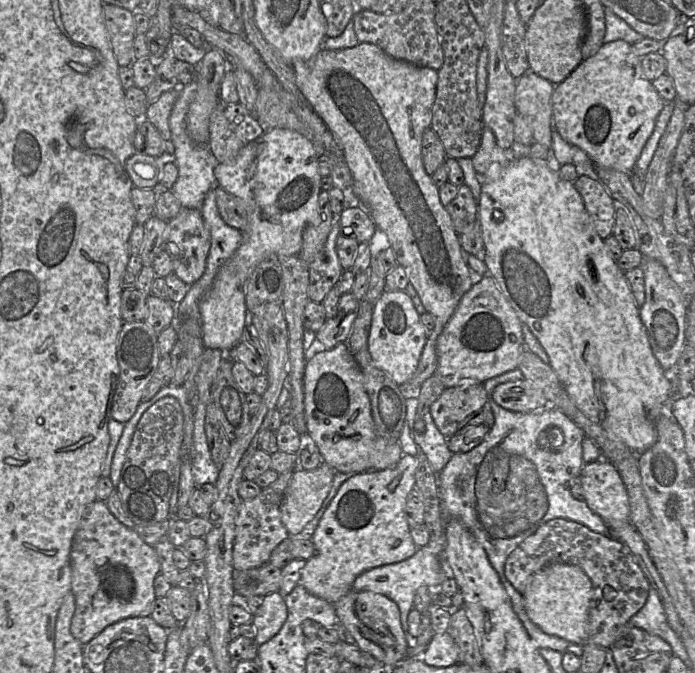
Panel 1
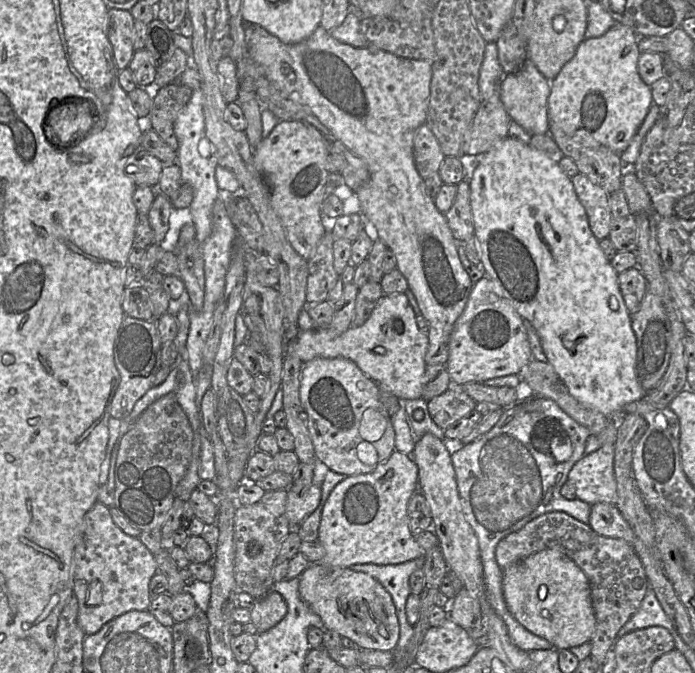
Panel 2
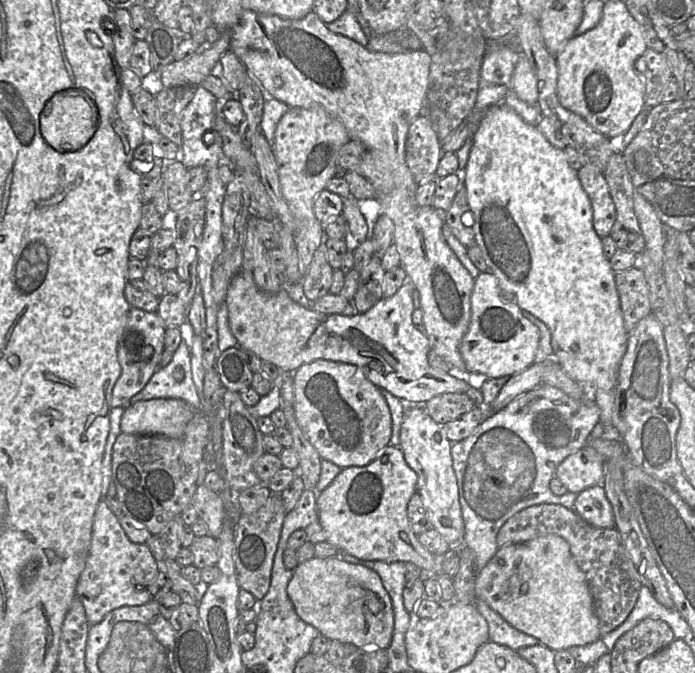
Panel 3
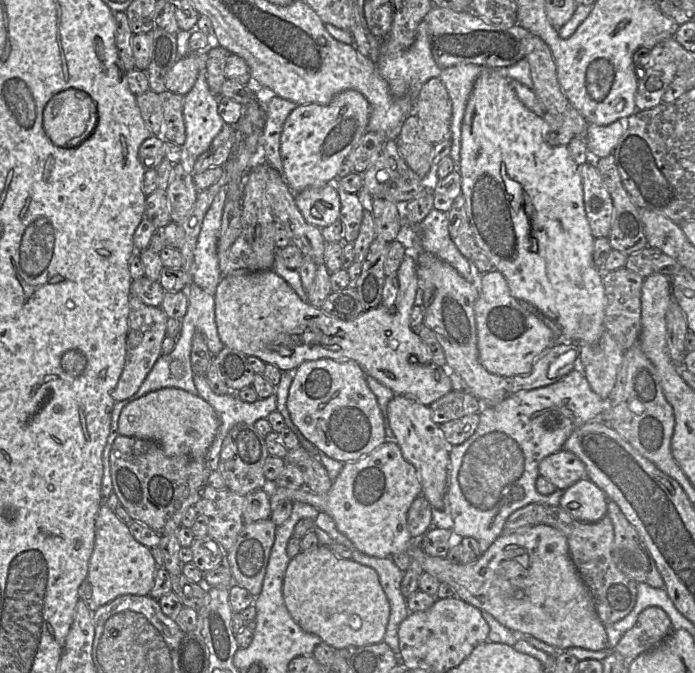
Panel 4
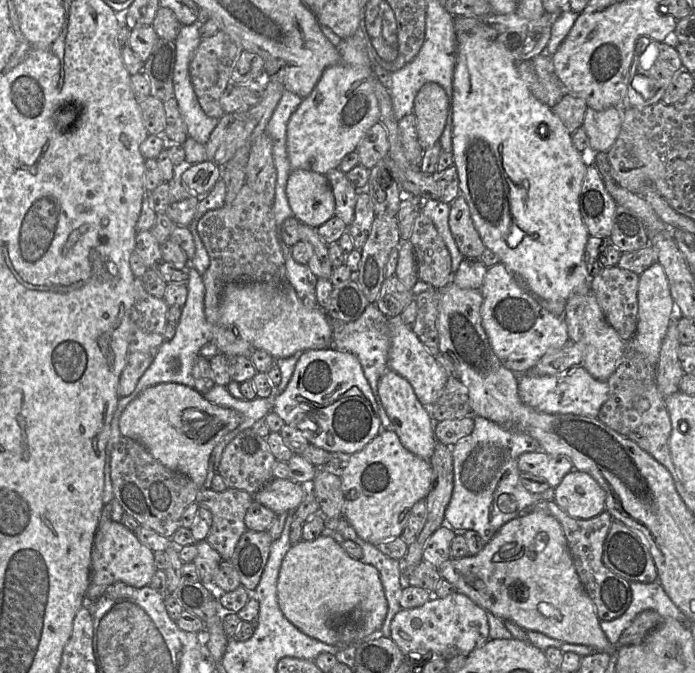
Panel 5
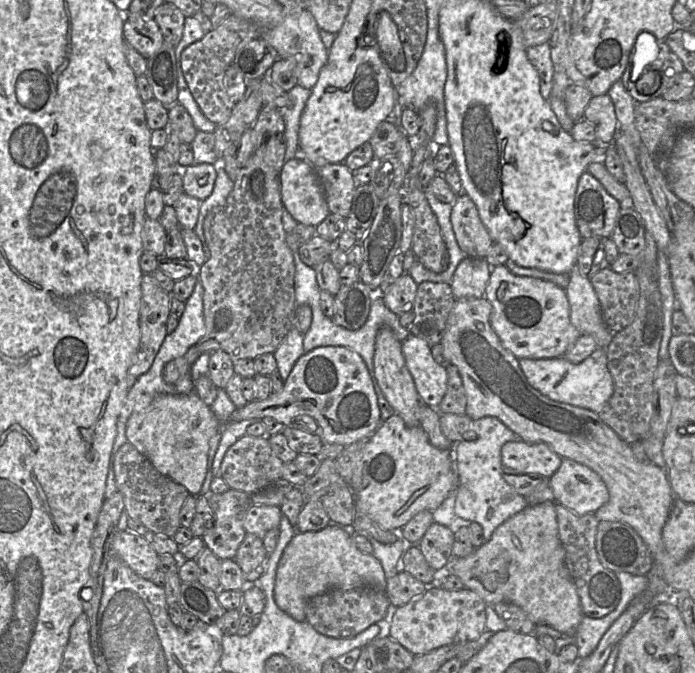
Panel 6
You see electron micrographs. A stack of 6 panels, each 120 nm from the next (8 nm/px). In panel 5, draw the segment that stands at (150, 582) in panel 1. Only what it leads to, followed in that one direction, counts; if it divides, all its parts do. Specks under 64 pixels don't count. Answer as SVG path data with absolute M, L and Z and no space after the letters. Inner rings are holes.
M99 520L92 545L91 580L86 592L86 603L94 604L107 587L116 582L136 588L147 586L156 570L153 551L143 545L133 531L121 522Z

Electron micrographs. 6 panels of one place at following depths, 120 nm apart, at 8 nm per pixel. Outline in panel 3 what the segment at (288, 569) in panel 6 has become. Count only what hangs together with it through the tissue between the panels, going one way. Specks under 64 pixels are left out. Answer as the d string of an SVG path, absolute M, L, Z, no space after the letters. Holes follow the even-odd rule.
M313 557L299 563L293 570L291 580L287 585L287 594L301 620L316 628L329 640L338 640L343 644L351 643L358 648L385 650L391 643L394 629L392 600L380 576L366 566L345 562L335 557Z

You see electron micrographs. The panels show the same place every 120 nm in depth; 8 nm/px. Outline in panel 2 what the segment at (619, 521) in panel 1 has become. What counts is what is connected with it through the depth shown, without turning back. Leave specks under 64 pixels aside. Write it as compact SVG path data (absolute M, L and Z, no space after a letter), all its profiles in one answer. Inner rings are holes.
M618 416L608 418L600 435L598 450L585 454L572 467L566 483L574 486L577 499L590 505L605 502L615 505L617 484L614 475L614 446L617 437Z

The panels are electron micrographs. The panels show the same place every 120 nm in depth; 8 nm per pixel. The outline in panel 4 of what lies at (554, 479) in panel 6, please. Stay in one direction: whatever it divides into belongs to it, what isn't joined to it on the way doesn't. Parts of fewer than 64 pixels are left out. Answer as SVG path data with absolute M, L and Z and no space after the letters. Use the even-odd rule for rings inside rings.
M584 478L564 490L559 506L576 520L597 522L607 515L608 499L596 484Z

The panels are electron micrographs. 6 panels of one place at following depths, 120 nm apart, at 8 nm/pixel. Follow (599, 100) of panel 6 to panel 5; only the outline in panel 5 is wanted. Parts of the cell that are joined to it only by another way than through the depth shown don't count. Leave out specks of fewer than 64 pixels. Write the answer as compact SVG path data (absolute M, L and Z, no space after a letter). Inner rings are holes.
M613 106L601 111L587 107L582 126L594 152L607 152L615 143L621 131L622 114Z

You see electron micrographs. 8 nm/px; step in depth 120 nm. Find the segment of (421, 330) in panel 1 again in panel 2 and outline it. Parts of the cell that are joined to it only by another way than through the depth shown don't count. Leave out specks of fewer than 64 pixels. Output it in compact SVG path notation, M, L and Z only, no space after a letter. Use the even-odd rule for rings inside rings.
M405 293L384 294L369 319L362 326L350 327L344 333L329 328L301 330L293 340L286 342L285 355L296 355L303 363L317 357L350 359L379 387L387 387L399 399L411 400L422 398L423 378L427 368L425 355L428 349L428 341L427 335L417 325L416 314Z

